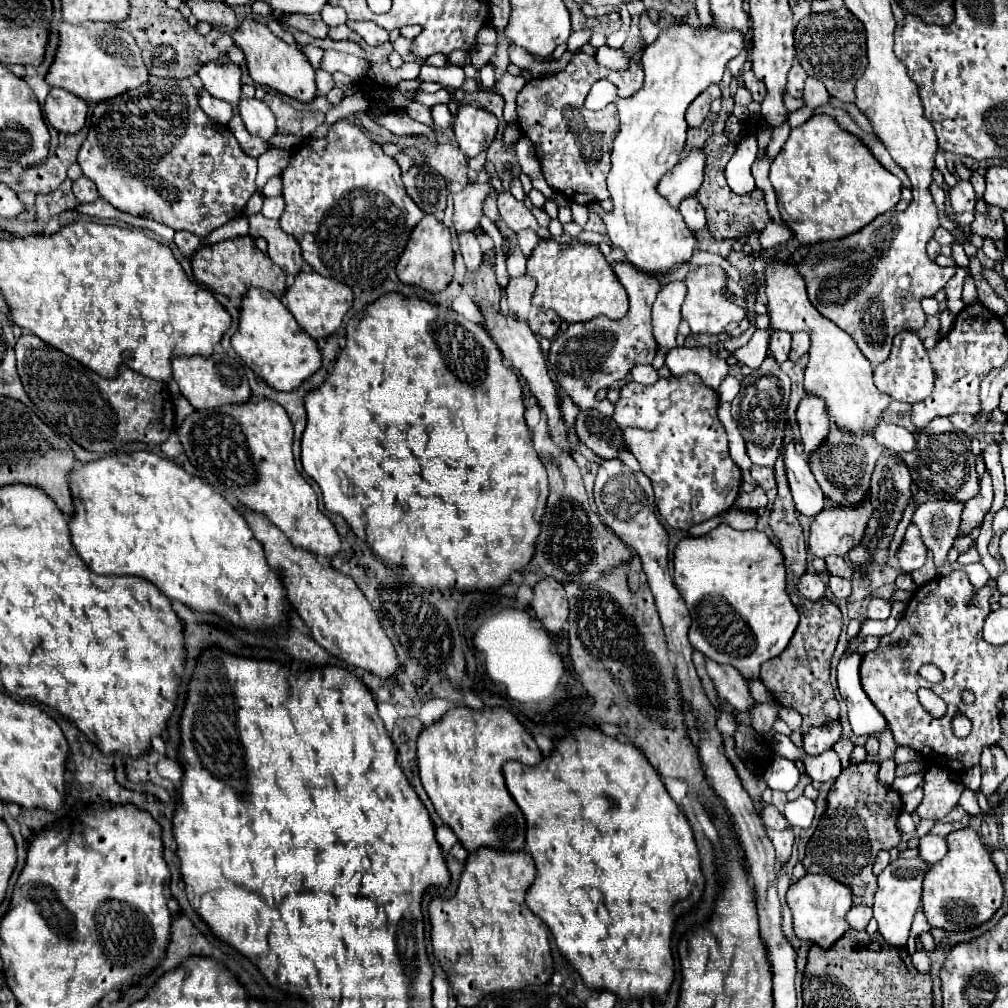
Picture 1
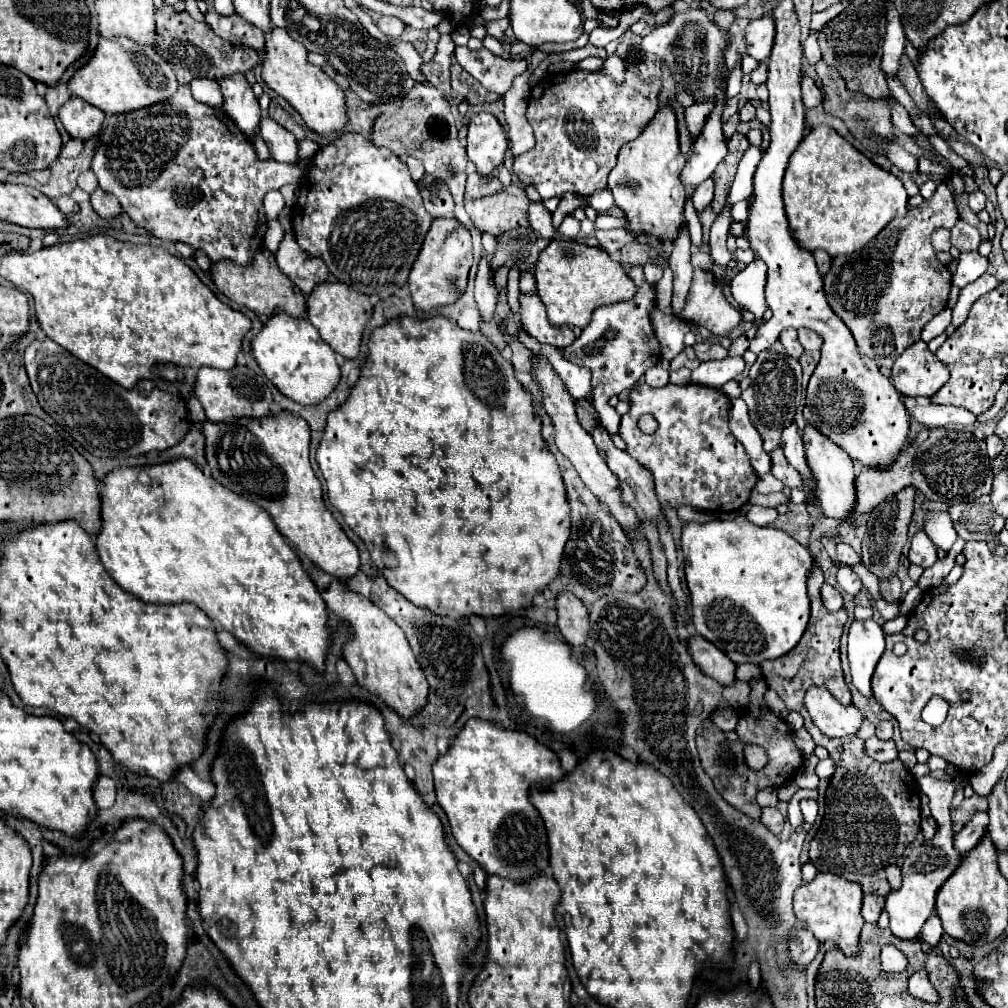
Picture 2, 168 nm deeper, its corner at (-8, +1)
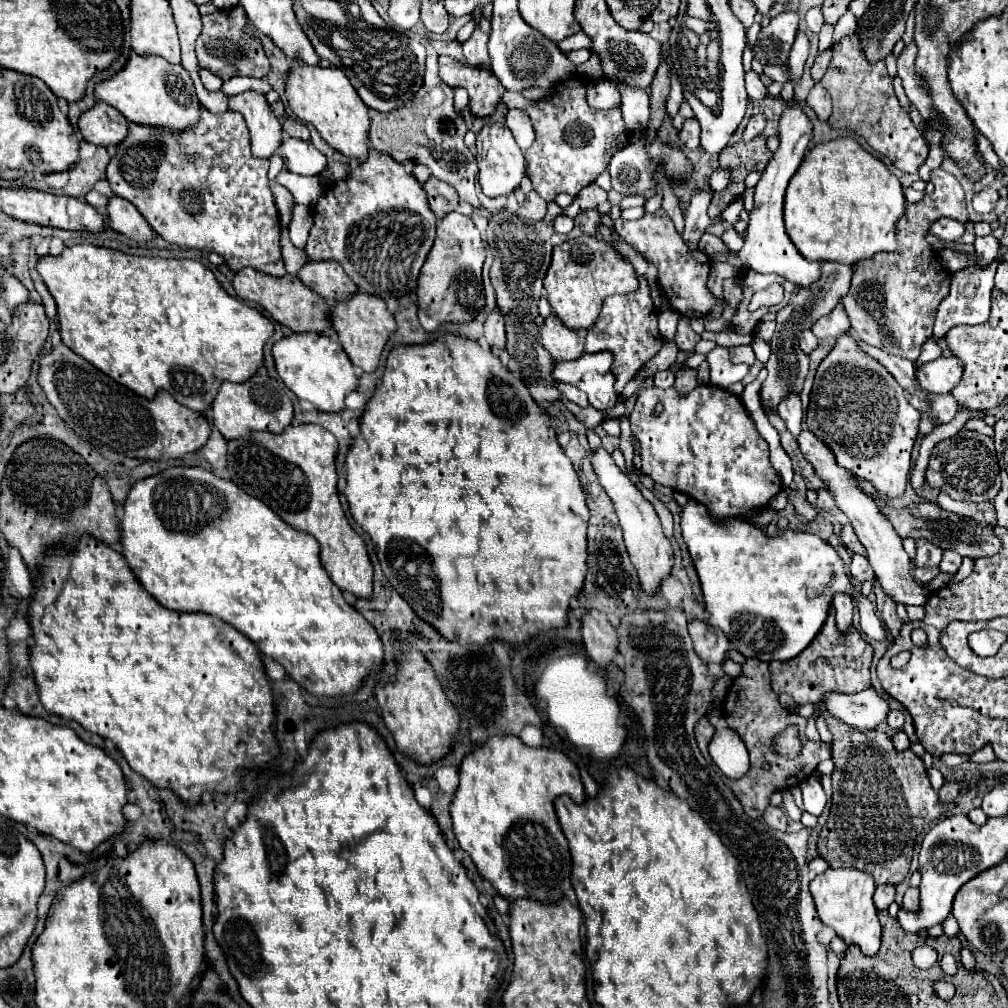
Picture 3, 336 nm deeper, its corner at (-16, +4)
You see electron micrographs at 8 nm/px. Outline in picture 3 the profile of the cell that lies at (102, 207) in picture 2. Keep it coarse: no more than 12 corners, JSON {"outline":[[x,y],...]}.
{"outline":[[120,196],[108,202],[112,230],[148,242],[152,228],[136,206]]}

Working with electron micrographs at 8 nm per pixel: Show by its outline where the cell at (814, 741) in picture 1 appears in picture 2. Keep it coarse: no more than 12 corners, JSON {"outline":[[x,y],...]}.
{"outline":[[824,687],[808,689],[806,709],[828,737],[854,735],[864,721]]}

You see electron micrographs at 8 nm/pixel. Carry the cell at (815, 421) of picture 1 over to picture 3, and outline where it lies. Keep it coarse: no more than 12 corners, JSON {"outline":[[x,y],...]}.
{"outline":[[806,426],[796,438],[850,518],[884,594],[926,602],[902,538]]}

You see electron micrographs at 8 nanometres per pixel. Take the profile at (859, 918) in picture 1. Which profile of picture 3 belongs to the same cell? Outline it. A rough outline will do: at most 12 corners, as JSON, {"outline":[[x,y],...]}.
{"outline":[[890,884],[876,886],[874,904],[886,910],[896,896],[896,888]]}

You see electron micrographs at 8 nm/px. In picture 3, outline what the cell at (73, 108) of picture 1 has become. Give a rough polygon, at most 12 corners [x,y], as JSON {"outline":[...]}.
{"outline":[[98,102],[80,116],[78,128],[94,146],[118,146],[128,120]]}

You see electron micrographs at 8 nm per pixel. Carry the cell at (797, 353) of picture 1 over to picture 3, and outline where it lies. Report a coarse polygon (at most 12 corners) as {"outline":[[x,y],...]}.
{"outline":[[844,306],[812,326],[818,338],[836,338],[850,328]]}

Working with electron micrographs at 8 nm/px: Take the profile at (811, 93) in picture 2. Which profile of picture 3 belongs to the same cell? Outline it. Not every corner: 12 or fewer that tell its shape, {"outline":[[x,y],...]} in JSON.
{"outline":[[818,84],[806,102],[818,120],[828,122],[832,112],[830,94]]}

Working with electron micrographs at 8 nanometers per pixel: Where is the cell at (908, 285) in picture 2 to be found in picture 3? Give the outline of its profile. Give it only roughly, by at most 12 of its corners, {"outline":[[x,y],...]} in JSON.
{"outline":[[942,168],[896,222],[896,252],[854,264],[842,304],[864,342],[916,360],[950,274],[924,240],[968,222]]}

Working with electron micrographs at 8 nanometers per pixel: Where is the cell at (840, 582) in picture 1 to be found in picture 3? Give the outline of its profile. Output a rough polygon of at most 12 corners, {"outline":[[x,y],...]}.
{"outline":[[854,554],[850,574],[856,582],[874,580],[866,556]]}

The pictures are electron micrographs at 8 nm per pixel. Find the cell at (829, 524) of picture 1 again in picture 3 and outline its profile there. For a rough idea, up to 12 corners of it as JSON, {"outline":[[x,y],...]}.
{"outline":[[960,430],[934,448],[926,482],[952,500],[1000,492],[994,440]]}

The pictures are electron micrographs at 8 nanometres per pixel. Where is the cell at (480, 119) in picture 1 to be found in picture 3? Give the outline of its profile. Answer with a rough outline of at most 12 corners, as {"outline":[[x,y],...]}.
{"outline":[[486,124],[476,162],[488,198],[512,194],[526,158],[510,128]]}

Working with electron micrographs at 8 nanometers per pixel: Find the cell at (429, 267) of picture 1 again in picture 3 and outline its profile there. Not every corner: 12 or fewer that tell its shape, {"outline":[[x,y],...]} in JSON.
{"outline":[[472,218],[438,222],[418,276],[426,332],[484,308],[486,248]]}

